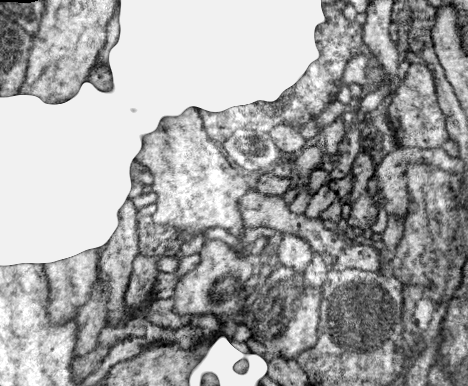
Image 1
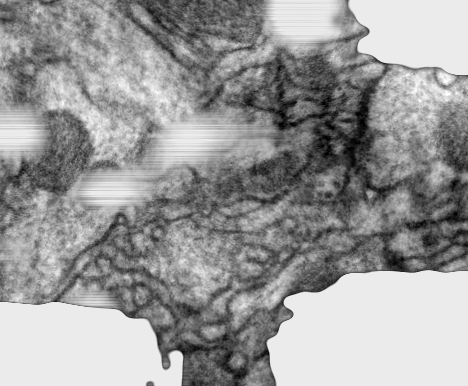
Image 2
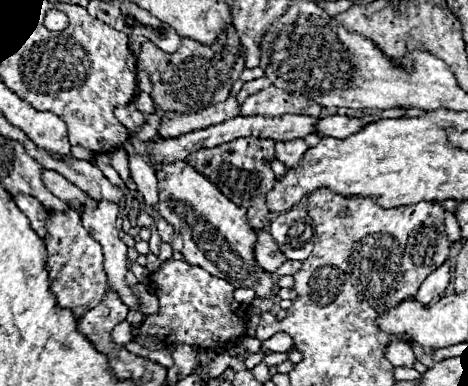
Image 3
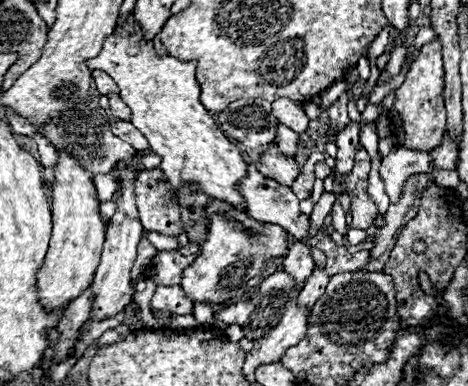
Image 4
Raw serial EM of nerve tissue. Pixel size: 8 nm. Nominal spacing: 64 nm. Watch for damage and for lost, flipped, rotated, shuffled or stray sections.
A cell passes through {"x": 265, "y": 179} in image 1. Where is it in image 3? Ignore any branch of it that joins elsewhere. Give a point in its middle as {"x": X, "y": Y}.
{"x": 266, "y": 255}

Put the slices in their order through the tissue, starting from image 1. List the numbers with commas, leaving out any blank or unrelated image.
1, 4, 2, 3

